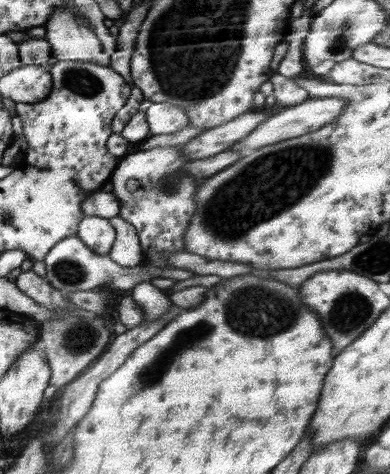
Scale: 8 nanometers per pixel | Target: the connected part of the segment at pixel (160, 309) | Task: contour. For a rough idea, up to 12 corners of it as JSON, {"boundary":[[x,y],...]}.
{"boundary":[[151,281],[136,285],[131,297],[144,320],[158,320],[174,305]]}

